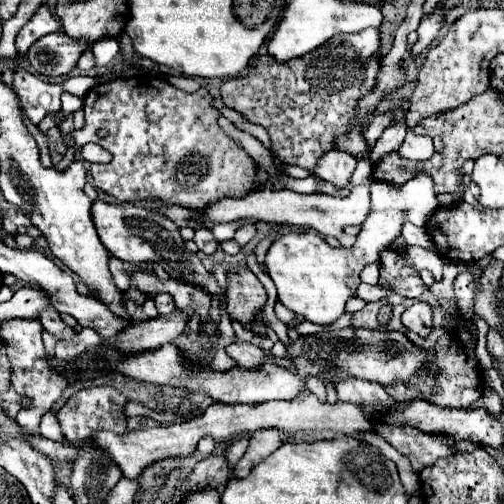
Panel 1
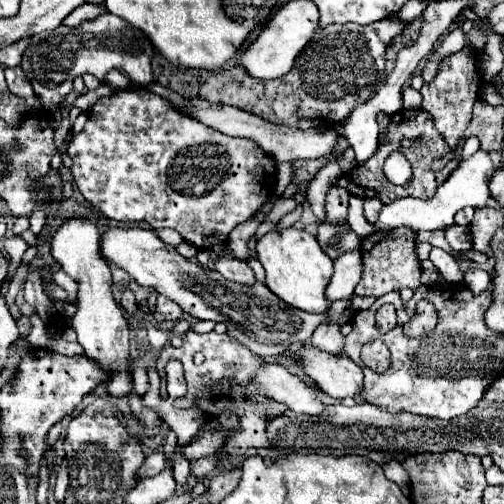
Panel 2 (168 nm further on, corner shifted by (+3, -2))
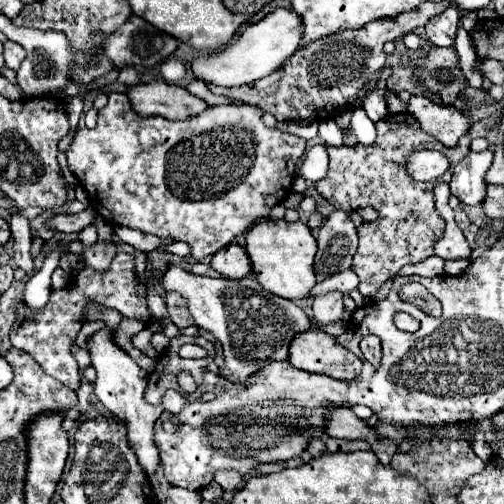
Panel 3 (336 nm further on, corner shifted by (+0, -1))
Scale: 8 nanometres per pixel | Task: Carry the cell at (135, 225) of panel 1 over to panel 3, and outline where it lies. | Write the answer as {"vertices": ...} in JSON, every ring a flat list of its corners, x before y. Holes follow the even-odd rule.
{"vertices":[[170,266,162,278,162,286,164,290,180,292,188,300,196,326,214,334,222,344,224,366,218,374,234,384,246,382,246,378,260,372,268,362,286,360,292,336,310,330,310,320,302,308,286,298,264,292,252,274,242,280,224,280,196,276,180,266]]}

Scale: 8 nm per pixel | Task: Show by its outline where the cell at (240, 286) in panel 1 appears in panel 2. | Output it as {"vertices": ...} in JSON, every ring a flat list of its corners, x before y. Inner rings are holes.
{"vertices":[[225,255,225,257,219,257,215,261,215,269,229,281,235,281,235,283,243,283,243,285,253,285,255,283,255,275,251,271,251,267,233,257,233,255]]}

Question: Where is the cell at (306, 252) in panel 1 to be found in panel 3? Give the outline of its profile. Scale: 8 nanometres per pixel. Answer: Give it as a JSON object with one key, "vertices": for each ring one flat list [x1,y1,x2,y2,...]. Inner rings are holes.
{"vertices":[[284,218,256,222,246,232,246,252,252,264,252,272,264,290,288,300,308,298,310,288,316,284,314,276,316,240,304,222,300,220,286,222]]}

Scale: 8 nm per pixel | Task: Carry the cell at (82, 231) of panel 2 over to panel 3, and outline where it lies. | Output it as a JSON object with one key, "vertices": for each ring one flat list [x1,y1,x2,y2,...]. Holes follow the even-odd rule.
{"vertices":[[102,328,98,330,90,340,88,340,88,348,90,348,90,356,92,356,92,366,96,370,96,382,94,382,94,394,96,398,104,404,104,408,108,412,112,412,116,418,120,418,126,424,128,430,128,444,134,450,140,468,152,476,158,472,160,466,160,452,154,440,154,424,156,420,162,416,165,410,172,414,178,414,186,405,186,400,176,391,168,390,164,397,163,403,158,406,148,404,144,400,144,390,148,386,146,378,148,374,128,356,124,354,112,340,112,330,110,328]]}

